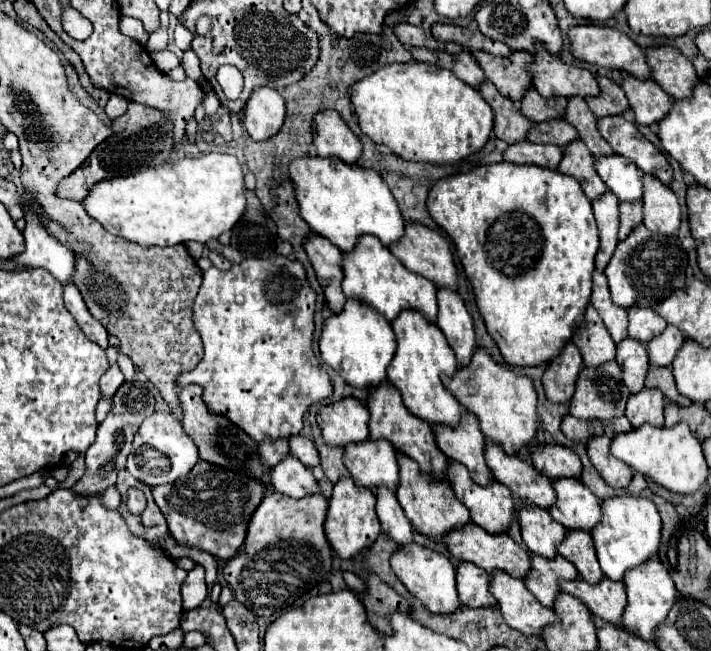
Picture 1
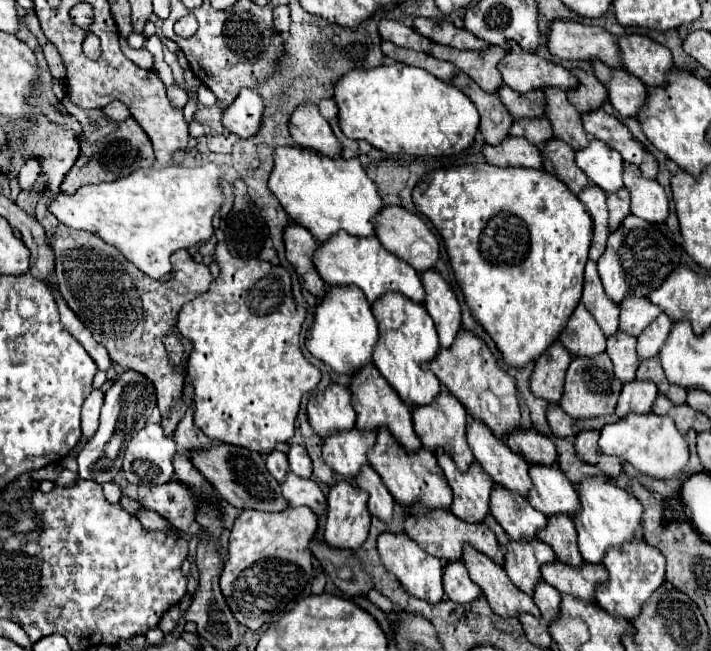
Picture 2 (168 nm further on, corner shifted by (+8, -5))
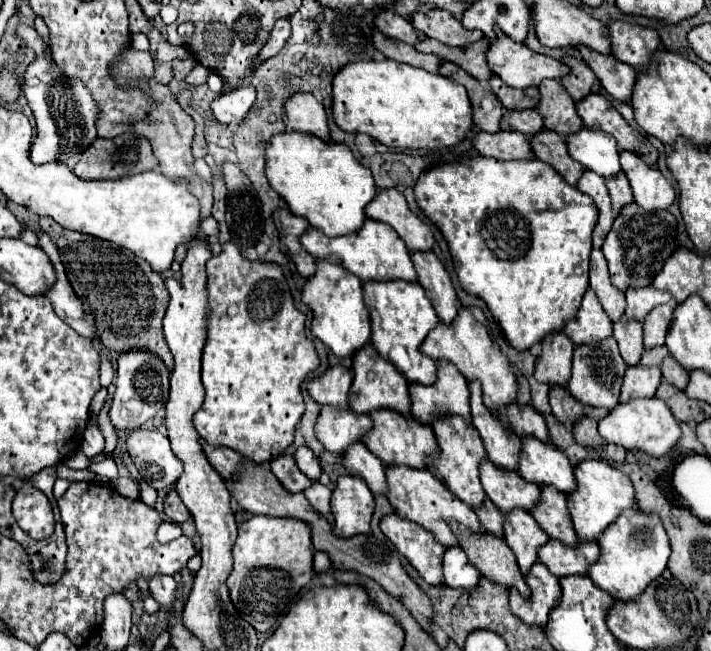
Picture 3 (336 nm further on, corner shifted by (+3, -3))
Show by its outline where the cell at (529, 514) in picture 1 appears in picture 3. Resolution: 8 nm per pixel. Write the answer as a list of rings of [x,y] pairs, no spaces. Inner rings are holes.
[[[489,460],[481,464],[481,484],[503,516],[515,508],[529,512],[541,502],[541,488],[537,484],[529,484],[527,480],[521,480],[517,472],[501,470]]]

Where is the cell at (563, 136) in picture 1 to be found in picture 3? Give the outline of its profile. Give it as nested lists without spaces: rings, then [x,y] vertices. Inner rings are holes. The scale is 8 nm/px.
[[[523,110],[523,112],[505,112],[501,120],[501,130],[517,130],[523,132],[527,138],[533,138],[537,132],[543,130],[543,118],[537,110]]]

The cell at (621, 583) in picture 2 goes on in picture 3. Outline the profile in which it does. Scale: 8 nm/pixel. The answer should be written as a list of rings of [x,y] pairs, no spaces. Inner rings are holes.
[[[625,510],[601,536],[599,536],[601,558],[589,568],[589,578],[595,586],[611,594],[615,600],[629,602],[639,598],[645,588],[663,574],[671,554],[669,538],[661,526],[659,516],[643,514],[639,510]]]

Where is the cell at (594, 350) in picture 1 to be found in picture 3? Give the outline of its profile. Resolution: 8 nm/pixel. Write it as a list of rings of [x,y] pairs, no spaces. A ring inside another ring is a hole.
[[[587,290],[581,302],[581,308],[573,320],[569,320],[563,332],[577,344],[591,344],[597,340],[605,340],[613,332],[613,324],[603,312],[593,290]]]

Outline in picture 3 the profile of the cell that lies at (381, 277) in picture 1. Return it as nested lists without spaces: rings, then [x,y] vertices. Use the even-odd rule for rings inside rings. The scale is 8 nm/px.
[[[367,218],[361,232],[347,234],[347,236],[335,236],[335,238],[329,238],[323,232],[311,228],[305,232],[305,236],[301,236],[301,244],[313,258],[335,256],[339,264],[351,274],[355,274],[361,282],[371,282],[371,280],[373,282],[405,280],[413,284],[417,282],[417,274],[415,274],[407,246],[399,240],[399,236],[385,222],[373,222]]]

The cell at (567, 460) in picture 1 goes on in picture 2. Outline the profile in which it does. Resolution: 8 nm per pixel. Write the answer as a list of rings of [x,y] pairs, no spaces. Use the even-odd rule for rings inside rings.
[[[534,428],[512,430],[506,438],[506,444],[512,448],[512,452],[522,454],[530,464],[544,464],[544,466],[556,464],[556,446],[548,436],[540,434]]]

